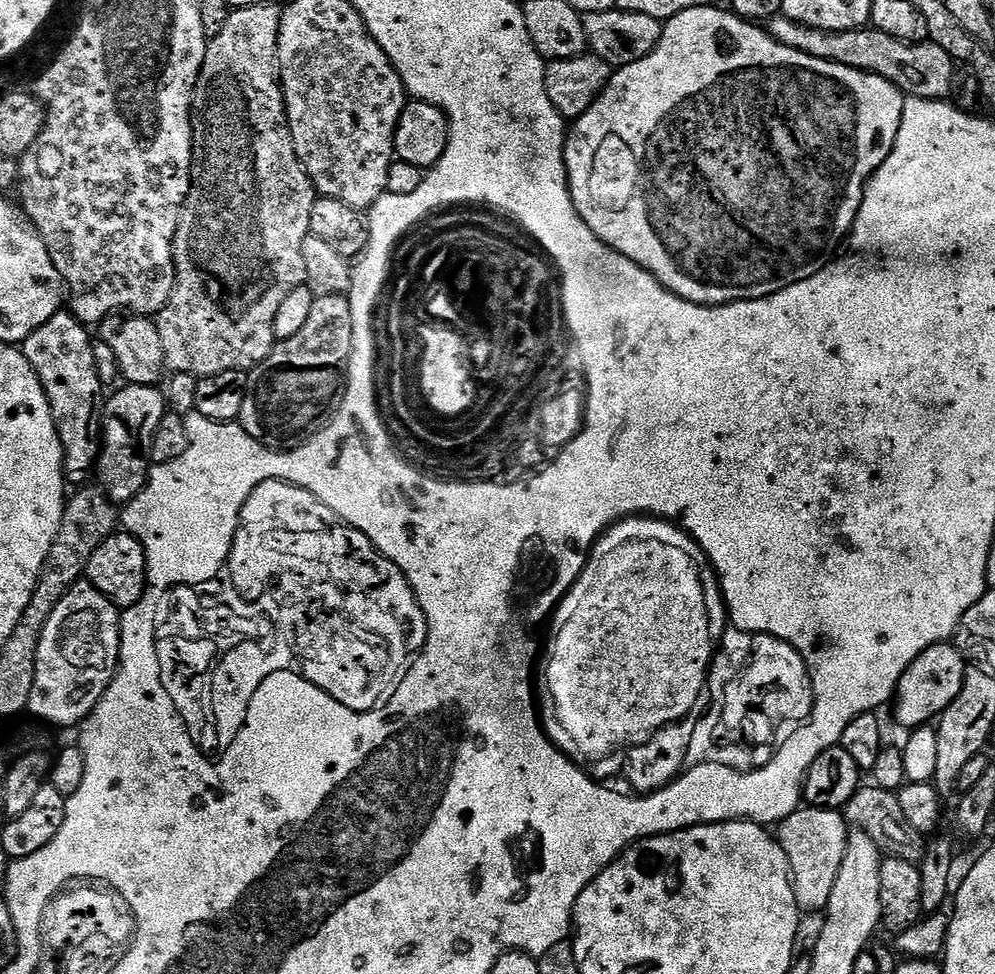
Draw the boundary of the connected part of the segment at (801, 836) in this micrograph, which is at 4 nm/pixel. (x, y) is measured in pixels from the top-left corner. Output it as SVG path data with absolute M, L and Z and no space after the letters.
M801 806L778 825L778 839L792 871L792 889L801 913L811 908L827 909L830 890L842 870L850 828L843 815L831 808Z

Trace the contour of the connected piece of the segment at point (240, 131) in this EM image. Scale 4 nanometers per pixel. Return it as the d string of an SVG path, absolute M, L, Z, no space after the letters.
M268 2L229 11L226 26L222 26L222 30L218 30L218 34L208 41L206 58L202 62L202 70L198 74L198 82L192 95L192 185L186 194L186 202L178 214L178 226L172 243L176 284L172 288L172 296L166 302L166 306L154 317L158 326L158 338L162 338L164 367L169 373L181 372L203 378L223 372L247 373L255 368L272 353L278 343L274 334L274 318L278 315L278 309L282 307L286 294L290 294L290 290L305 283L306 266L302 266L302 242L306 242L306 238L310 235L310 210L314 210L318 193L312 187L311 178L296 156L284 109L284 91L280 89L276 63L281 11L281 5Z

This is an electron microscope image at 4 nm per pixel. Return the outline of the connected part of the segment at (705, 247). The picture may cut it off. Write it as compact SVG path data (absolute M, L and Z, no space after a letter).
M719 6L682 10L682 14L670 18L664 24L664 32L660 36L658 46L654 46L654 50L650 54L646 54L646 58L642 58L633 64L627 64L625 68L615 69L600 97L590 106L590 110L586 110L586 114L579 116L571 125L564 141L564 165L568 171L568 189L572 192L572 201L578 210L578 214L584 219L586 226L590 226L590 230L594 230L596 237L606 246L613 248L618 254L630 258L630 262L634 262L639 268L644 268L663 288L670 290L675 296L681 296L683 300L689 300L695 304L709 306L733 304L739 300L766 298L786 286L794 286L794 282L802 282L814 273L819 272L825 261L837 251L835 248L839 244L841 247L845 243L848 233L852 230L852 223L856 221L868 177L873 176L880 169L882 162L886 162L886 158L892 152L894 142L898 138L898 130L904 113L904 102L905 97L900 89L894 87L890 82L886 82L886 78L878 78L869 72L859 72L850 66L842 66L841 64L835 64L835 62L822 62L822 58L810 58L810 54L790 50L778 43L773 36L769 36L763 27L743 20L742 17L737 16L731 10L723 12Z

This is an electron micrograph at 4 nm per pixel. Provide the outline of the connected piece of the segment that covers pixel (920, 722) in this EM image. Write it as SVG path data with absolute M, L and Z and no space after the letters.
M951 643L935 644L926 649L902 674L896 687L896 720L905 730L931 725L958 698L964 681L966 661Z

